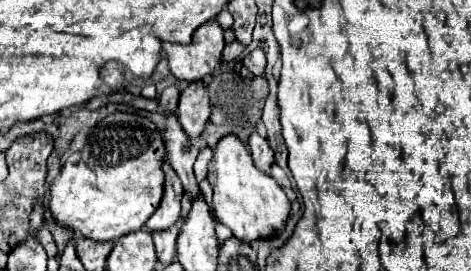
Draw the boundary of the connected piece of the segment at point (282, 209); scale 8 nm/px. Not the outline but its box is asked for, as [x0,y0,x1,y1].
[208,132,290,244]

